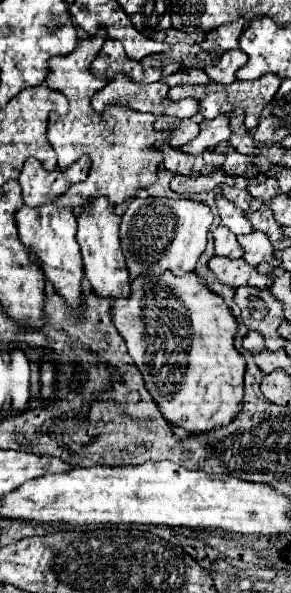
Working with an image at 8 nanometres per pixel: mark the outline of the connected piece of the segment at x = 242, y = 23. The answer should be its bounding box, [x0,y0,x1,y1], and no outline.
[207,19,247,51]

